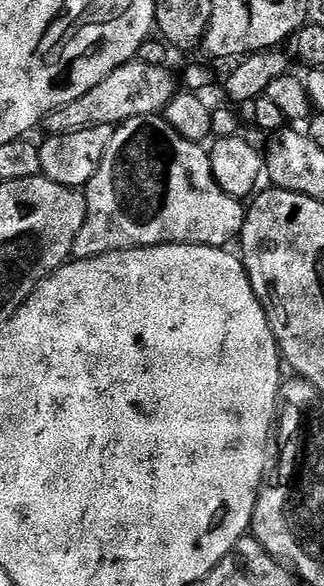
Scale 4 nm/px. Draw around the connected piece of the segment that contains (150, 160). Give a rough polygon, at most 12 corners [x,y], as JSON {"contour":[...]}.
{"contour":[[160,116],[113,129],[72,258],[227,247],[246,210]]}

